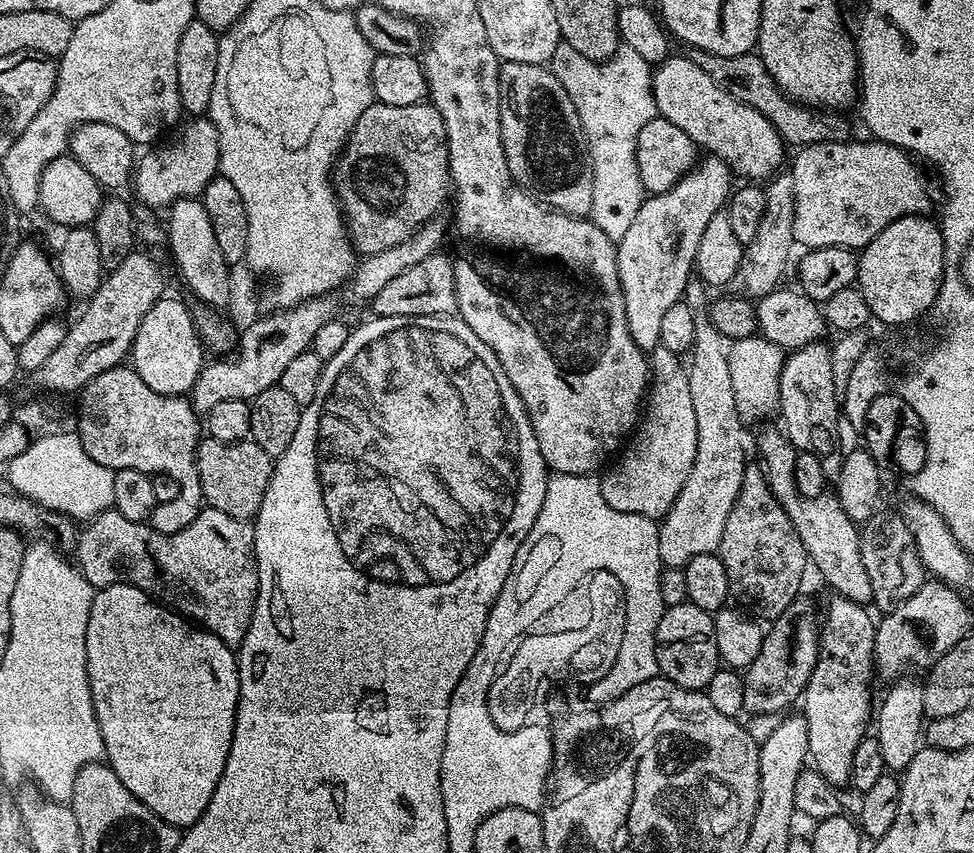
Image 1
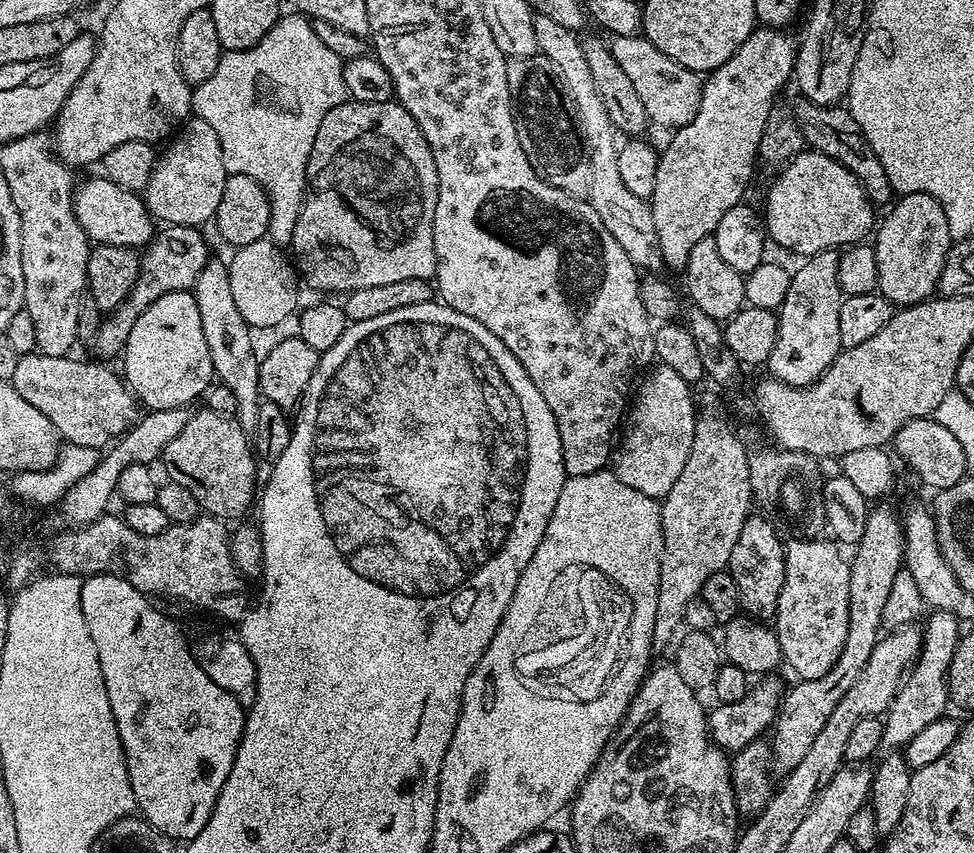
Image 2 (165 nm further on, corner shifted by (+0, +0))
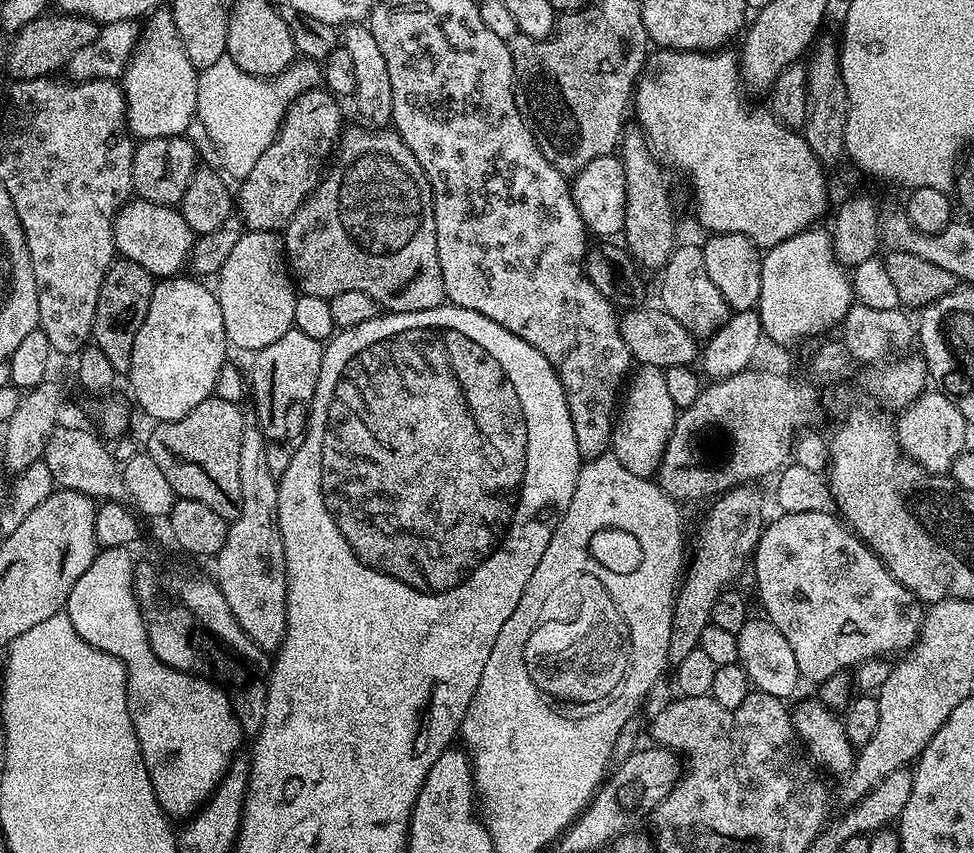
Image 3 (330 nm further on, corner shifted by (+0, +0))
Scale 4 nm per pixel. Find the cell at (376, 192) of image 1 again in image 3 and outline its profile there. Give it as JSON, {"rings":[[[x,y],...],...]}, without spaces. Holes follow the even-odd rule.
{"rings":[[[349,127],[338,141],[340,161],[323,173],[311,196],[283,229],[284,255],[295,287],[306,295],[327,298],[343,294],[345,290],[362,290],[362,294],[370,294],[377,306],[388,312],[417,312],[441,307],[446,297],[442,266],[438,262],[430,182],[422,166],[418,166],[418,158],[410,154],[406,142],[402,142],[394,130],[355,127]]]}

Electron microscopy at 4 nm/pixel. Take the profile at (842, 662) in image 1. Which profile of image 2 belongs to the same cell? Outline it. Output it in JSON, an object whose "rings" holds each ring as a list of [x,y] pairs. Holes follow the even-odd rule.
{"rings":[[[796,540],[784,549],[786,574],[782,594],[778,594],[774,631],[783,663],[788,663],[800,680],[822,678],[829,672],[842,654],[848,633],[849,561],[840,553],[841,545],[828,540]]]}

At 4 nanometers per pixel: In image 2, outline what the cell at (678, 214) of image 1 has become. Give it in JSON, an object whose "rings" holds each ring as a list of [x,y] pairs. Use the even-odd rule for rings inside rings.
{"rings":[[[757,26],[738,46],[738,50],[725,64],[718,66],[703,81],[700,90],[698,114],[686,122],[686,126],[675,129],[671,133],[672,141],[659,153],[658,178],[654,182],[654,194],[650,197],[654,226],[657,232],[657,247],[660,258],[665,265],[682,270],[690,258],[690,250],[702,238],[713,235],[722,222],[722,214],[730,210],[730,206],[741,203],[745,199],[744,191],[758,169],[762,129],[766,127],[766,118],[770,118],[770,110],[777,103],[776,95],[784,83],[791,81],[796,66],[795,39],[787,36],[783,28]]]}

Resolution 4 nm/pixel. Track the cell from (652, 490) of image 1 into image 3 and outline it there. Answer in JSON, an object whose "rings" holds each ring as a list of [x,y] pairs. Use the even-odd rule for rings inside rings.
{"rings":[[[653,364],[639,365],[627,381],[612,425],[611,455],[616,456],[632,474],[639,476],[651,477],[659,469],[666,442],[670,442],[670,434],[676,425],[678,410],[674,406],[674,398],[670,398],[664,374],[665,369],[656,368]]]}

